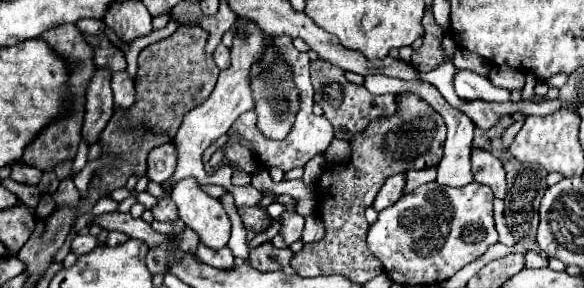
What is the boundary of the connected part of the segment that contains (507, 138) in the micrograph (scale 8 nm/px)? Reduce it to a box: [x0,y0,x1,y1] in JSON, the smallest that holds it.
[502,120,525,149]

